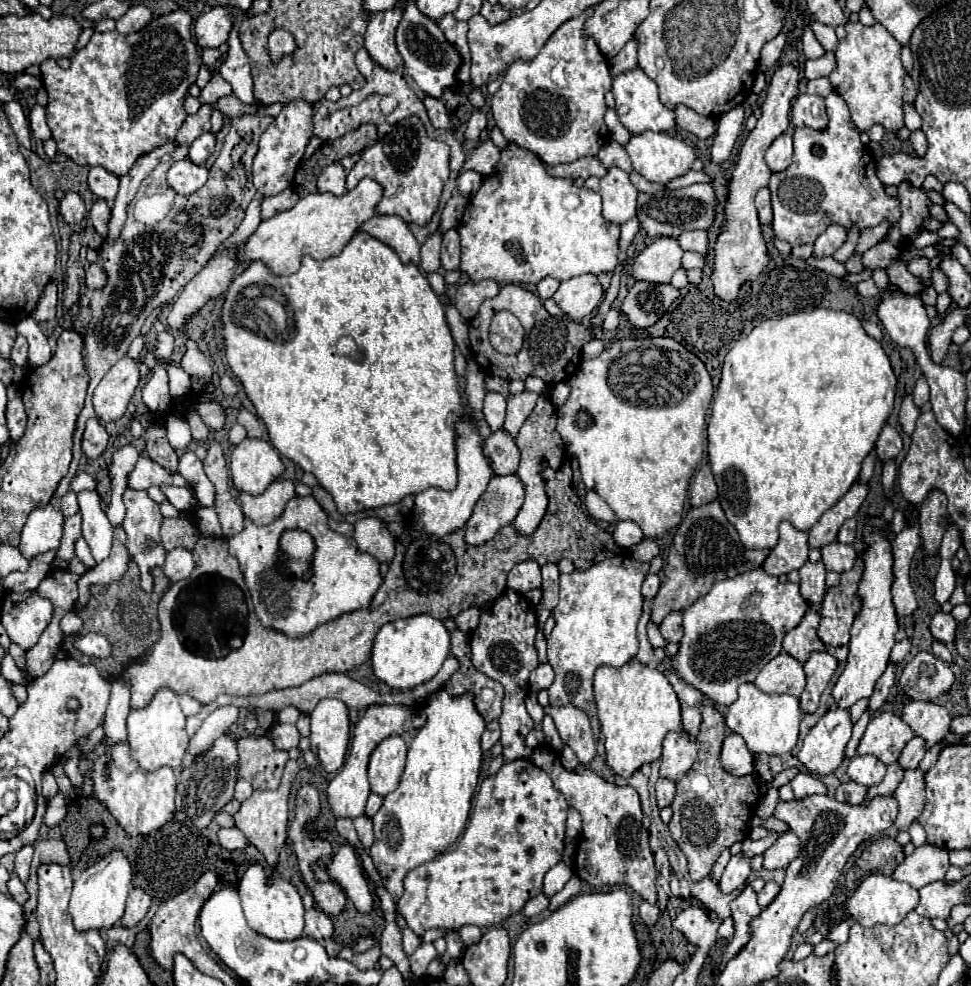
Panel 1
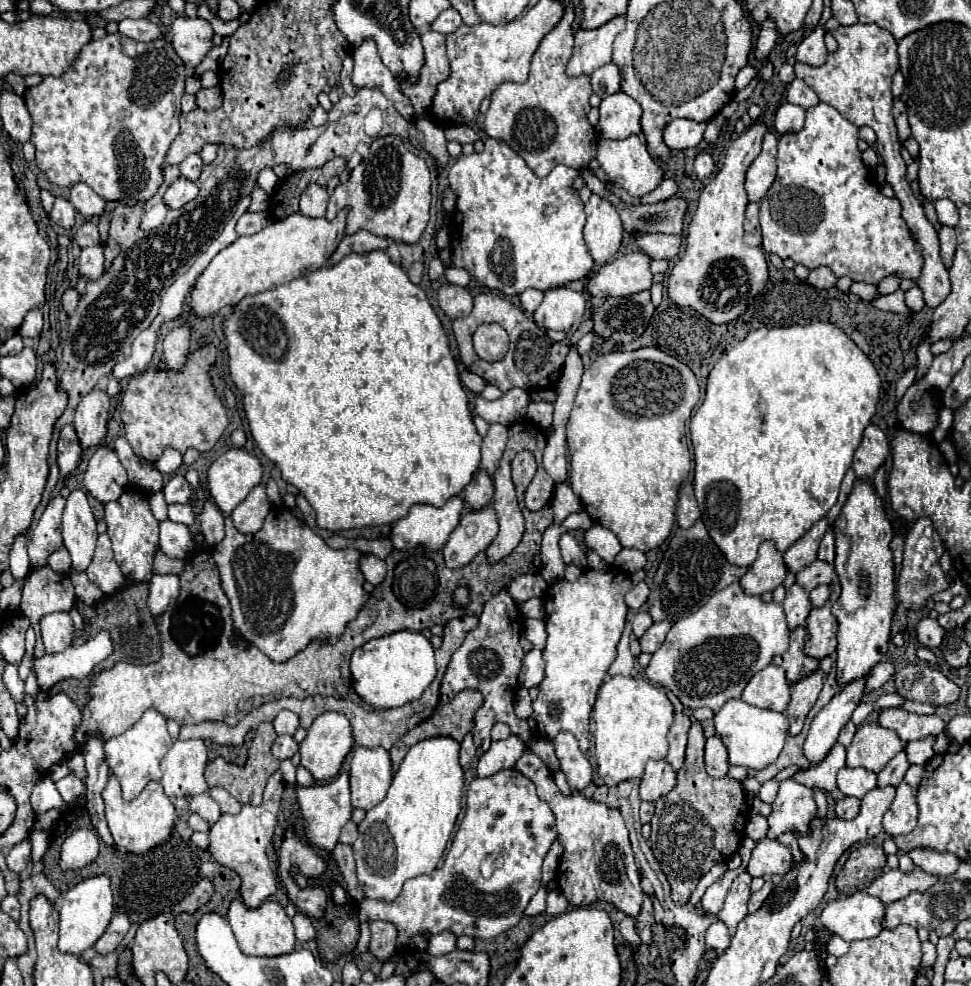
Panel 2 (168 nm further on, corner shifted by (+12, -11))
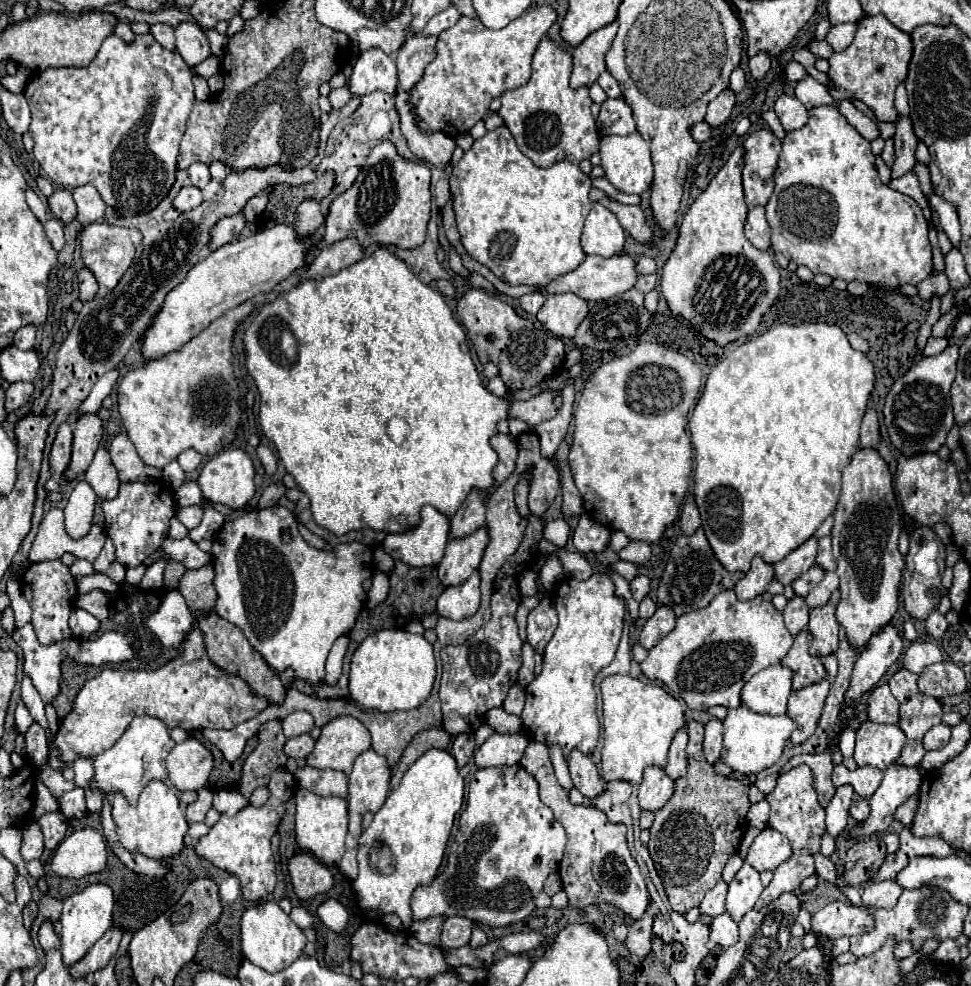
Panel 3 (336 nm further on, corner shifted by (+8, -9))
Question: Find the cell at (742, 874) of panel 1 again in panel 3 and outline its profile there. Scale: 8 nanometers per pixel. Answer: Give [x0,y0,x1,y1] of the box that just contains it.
[699,881,727,917]

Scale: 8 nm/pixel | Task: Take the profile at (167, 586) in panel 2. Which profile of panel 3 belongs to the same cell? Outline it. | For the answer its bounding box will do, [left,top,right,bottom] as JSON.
[147,589,193,647]

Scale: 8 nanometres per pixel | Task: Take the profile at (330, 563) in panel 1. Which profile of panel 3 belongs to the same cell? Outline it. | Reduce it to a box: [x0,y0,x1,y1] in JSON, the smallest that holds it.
[211,505,373,687]

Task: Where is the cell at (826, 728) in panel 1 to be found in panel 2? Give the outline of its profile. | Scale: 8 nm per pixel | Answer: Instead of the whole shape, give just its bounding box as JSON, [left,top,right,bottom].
[803,679,865,765]

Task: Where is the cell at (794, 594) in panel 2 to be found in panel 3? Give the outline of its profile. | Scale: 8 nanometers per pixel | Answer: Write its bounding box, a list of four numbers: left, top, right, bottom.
[783,597,809,635]

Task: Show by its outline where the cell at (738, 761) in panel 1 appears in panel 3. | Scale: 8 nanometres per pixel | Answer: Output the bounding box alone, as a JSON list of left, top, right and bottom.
[703,719,723,765]

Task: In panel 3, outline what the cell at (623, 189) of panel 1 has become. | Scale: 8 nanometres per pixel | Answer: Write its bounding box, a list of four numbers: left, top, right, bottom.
[581,203,625,257]

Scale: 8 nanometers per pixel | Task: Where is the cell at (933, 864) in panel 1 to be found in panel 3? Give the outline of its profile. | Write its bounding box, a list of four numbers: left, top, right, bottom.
[863,879,903,909]

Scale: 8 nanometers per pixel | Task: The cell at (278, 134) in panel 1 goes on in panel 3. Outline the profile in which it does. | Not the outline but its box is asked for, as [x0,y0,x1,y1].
[243,195,269,223]

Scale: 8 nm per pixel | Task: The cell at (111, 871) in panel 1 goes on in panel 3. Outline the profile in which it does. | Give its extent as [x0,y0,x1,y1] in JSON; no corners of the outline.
[60,883,113,967]

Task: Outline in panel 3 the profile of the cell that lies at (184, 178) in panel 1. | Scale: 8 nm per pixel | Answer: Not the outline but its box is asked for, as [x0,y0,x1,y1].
[173,185,203,213]

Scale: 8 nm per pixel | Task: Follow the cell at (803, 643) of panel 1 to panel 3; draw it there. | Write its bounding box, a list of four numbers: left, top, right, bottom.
[781,631,825,689]

